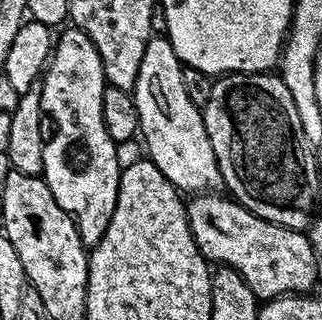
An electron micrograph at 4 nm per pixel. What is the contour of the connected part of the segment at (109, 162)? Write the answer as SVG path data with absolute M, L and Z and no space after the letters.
M68 27L64 31L61 37L59 35L55 38L51 58L42 73L42 84L39 86L43 112L50 118L51 124L52 121L56 124L56 134L53 137L51 134L44 142L42 176L50 187L50 195L58 199L58 207L62 207L62 211L69 213L76 222L76 230L84 246L94 247L102 239L102 235L106 235L106 227L114 215L121 167L116 158L117 142L106 135L106 123L102 121L102 95L106 84L102 59L94 43L90 43L81 29Z

